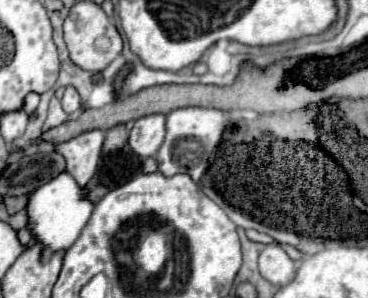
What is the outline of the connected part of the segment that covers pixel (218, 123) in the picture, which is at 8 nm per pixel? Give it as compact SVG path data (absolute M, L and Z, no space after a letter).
M196 106L172 110L166 116L166 138L160 146L160 150L156 152L158 170L166 176L186 172L194 178L194 182L198 182L202 178L202 174L206 172L206 160L212 156L214 148L222 142L224 130L228 130L232 126L234 126L234 120L230 116L226 116L222 110L196 108Z

